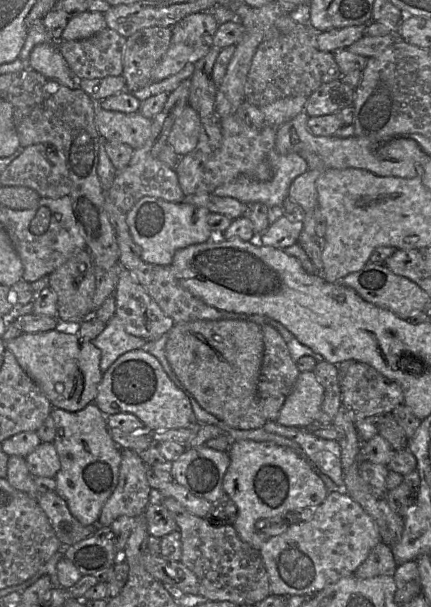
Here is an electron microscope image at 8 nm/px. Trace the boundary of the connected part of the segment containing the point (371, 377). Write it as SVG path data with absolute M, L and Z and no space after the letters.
M355 361L340 363L340 391L342 406L346 408L355 423L367 417L390 414L398 405L404 403L401 385L382 375L375 368Z

